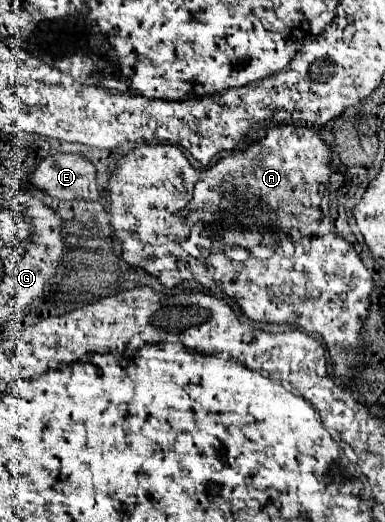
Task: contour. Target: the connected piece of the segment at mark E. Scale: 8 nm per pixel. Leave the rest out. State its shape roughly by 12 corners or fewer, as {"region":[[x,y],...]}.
{"region":[[55,154],[29,184],[57,200],[97,200],[95,166]]}

